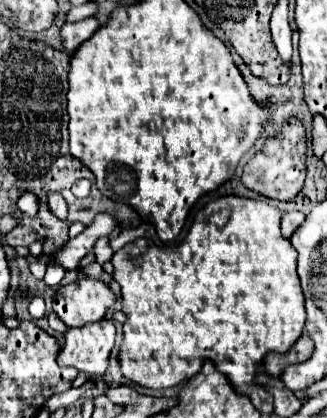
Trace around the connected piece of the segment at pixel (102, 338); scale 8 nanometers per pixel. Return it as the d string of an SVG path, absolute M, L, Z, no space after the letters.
M108 318L84 324L80 328L68 328L64 348L58 354L60 366L74 366L84 374L104 376L108 356L114 346L116 328Z

